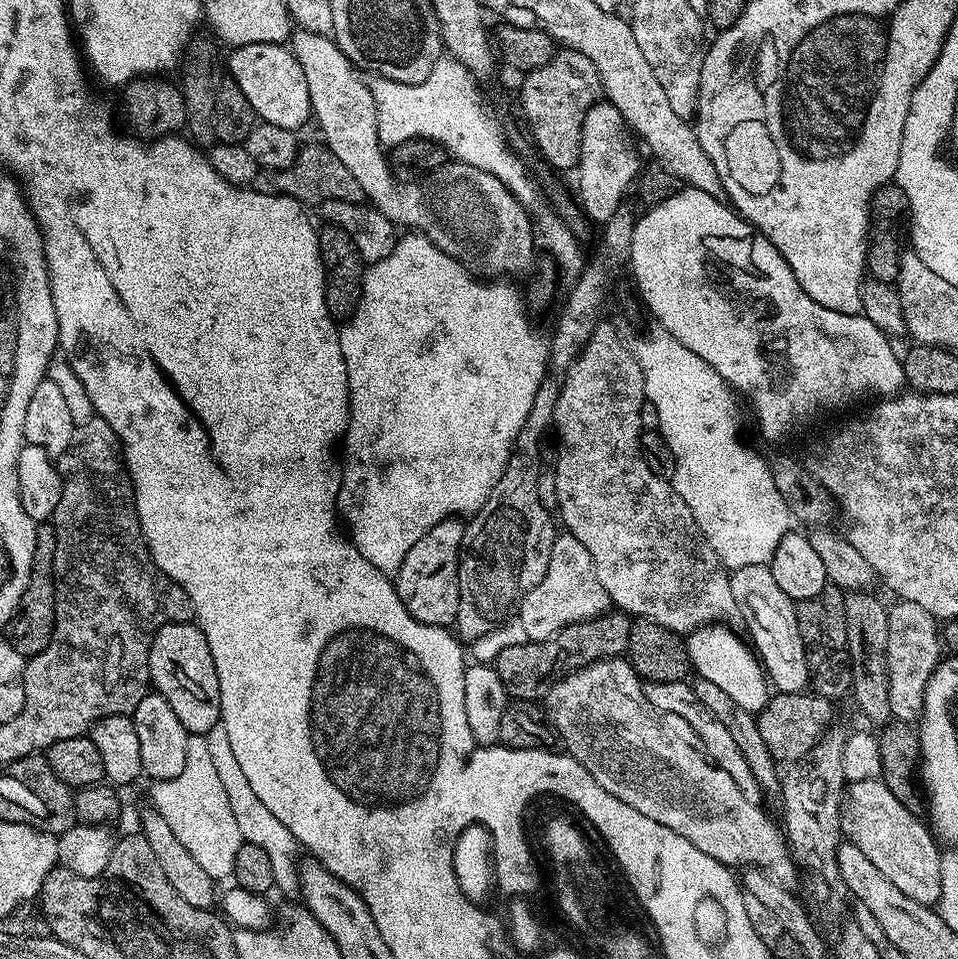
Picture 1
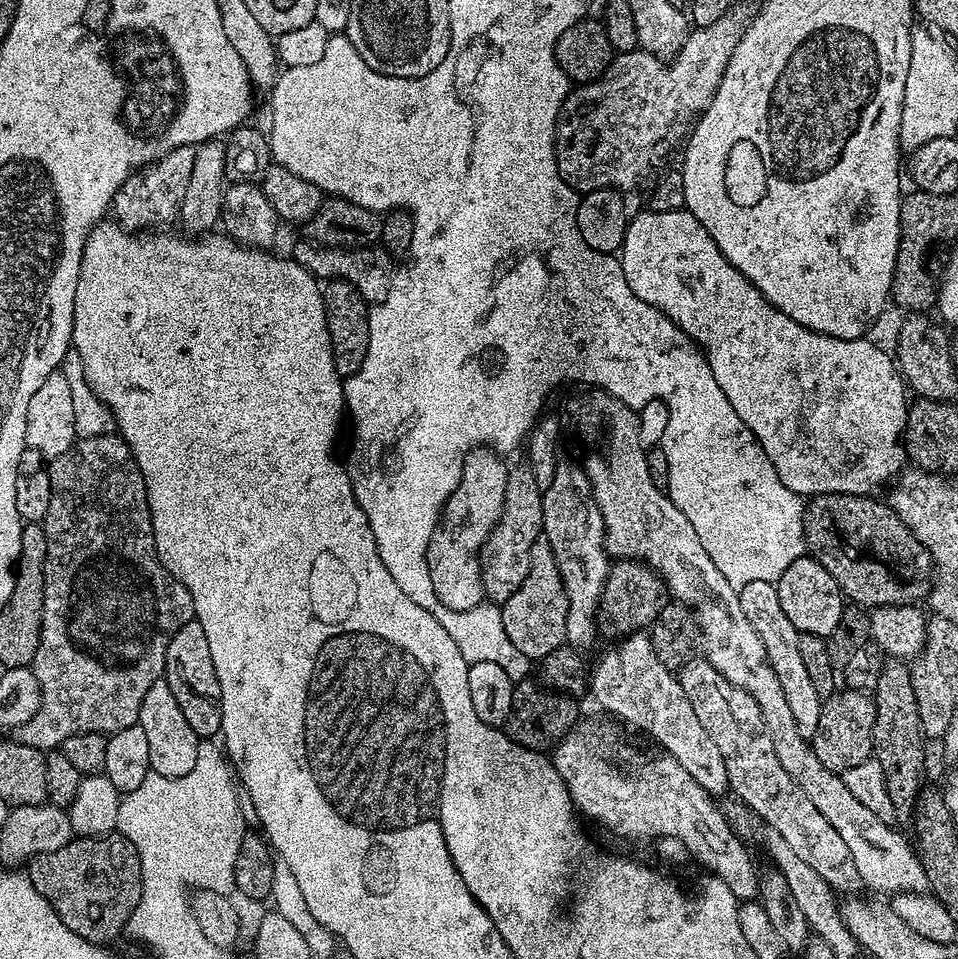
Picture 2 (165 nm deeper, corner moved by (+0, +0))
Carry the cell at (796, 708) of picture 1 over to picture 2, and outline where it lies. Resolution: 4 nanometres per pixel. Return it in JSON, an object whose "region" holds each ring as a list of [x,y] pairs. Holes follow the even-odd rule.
{"region":[[[838,690],[827,697],[820,706],[818,726],[810,736],[818,762],[837,774],[850,770],[850,766],[858,766],[858,762],[866,762],[872,756],[875,717],[876,701],[867,691]]]}

